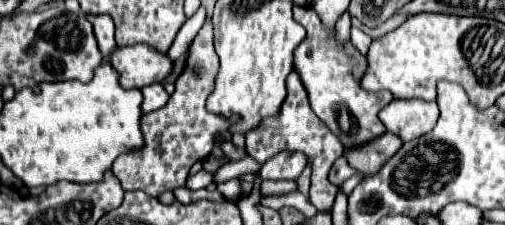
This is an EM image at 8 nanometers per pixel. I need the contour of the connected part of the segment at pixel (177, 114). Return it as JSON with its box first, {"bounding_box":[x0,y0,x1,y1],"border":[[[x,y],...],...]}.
{"bounding_box":[113,22,227,198],"border":[[[211,22],[201,28],[193,44],[189,46],[189,60],[185,72],[175,84],[175,94],[169,98],[163,110],[155,110],[143,116],[143,150],[135,154],[123,154],[113,162],[113,174],[119,178],[123,190],[141,190],[153,198],[159,198],[167,190],[185,186],[189,168],[197,160],[205,160],[211,154],[213,138],[227,130],[227,122],[207,114],[205,100],[215,84],[215,74],[219,72],[219,58],[215,58],[211,42]]]}

